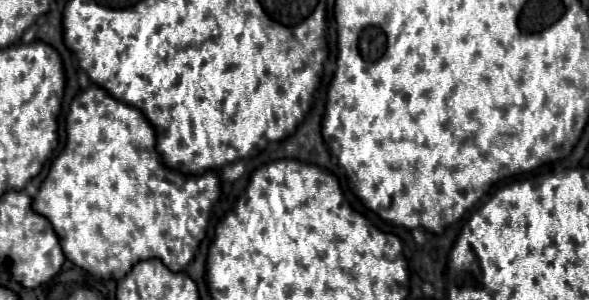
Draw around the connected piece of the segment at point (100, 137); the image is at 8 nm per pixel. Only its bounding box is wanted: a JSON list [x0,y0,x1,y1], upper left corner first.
[33,86,221,280]

